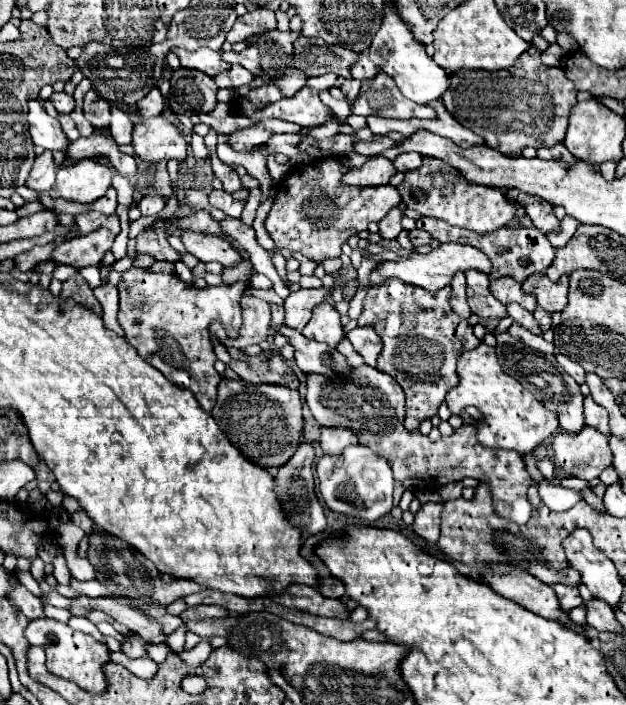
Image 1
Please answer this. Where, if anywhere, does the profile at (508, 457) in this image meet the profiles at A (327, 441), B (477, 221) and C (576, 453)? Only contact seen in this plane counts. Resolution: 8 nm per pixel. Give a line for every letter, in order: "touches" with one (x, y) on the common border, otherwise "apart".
A: touches (345, 428)
B: apart
C: apart

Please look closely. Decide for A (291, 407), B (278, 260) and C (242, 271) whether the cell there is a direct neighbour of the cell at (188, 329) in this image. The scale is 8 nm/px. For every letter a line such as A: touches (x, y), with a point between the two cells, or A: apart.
A: touches (216, 396)
B: apart
C: touches (235, 281)

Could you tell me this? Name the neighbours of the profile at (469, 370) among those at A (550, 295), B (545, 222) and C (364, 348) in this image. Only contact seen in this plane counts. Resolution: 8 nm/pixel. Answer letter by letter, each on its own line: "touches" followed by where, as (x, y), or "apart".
A: apart
B: apart
C: apart

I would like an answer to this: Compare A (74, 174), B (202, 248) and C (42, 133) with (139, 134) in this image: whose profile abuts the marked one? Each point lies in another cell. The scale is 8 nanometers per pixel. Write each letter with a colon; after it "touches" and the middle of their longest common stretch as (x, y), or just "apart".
A: apart
B: apart
C: apart

